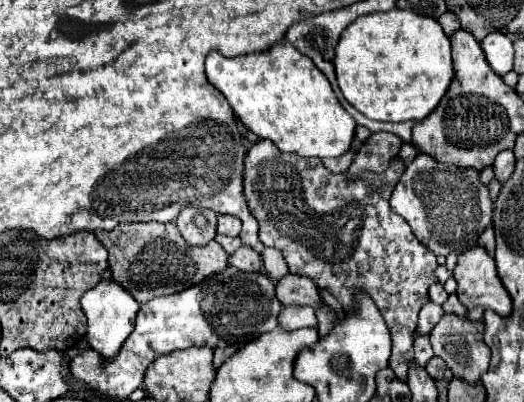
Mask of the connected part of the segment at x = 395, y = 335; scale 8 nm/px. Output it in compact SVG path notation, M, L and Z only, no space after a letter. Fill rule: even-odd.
M266 139L256 141L256 143L248 149L248 153L246 153L246 157L244 157L244 195L246 195L248 209L252 211L252 215L254 215L254 217L258 219L258 223L260 223L260 241L262 241L266 247L276 247L276 249L280 249L280 251L284 253L284 259L286 259L286 263L288 263L290 273L310 277L320 289L326 289L328 293L332 293L346 311L348 311L348 309L352 307L352 303L354 303L354 293L366 291L366 293L374 299L376 307L380 309L380 313L382 313L382 317L384 317L384 321L386 321L386 325L388 325L388 329L390 329L392 355L390 355L388 367L390 367L390 369L396 373L396 377L402 379L402 381L406 381L408 363L414 359L412 339L414 339L414 331L416 331L416 323L418 323L418 311L420 311L420 307L428 301L428 287L430 287L432 283L438 283L438 279L434 277L434 271L436 271L436 267L438 267L436 255L434 255L426 245L422 245L422 243L416 239L416 235L412 233L412 229L410 229L410 225L406 223L406 219L398 217L398 213L394 213L394 211L390 209L390 205L388 205L390 195L392 195L392 191L394 191L398 179L402 177L404 169L406 169L404 161L402 161L400 157L396 157L396 161L390 161L390 165L388 165L388 169L386 169L384 173L364 173L362 177L350 177L348 171L344 171L344 173L332 173L330 169L326 169L326 167L322 165L320 159L304 159L304 157L298 157L298 155L294 155L294 153L282 153L272 141L266 141Z

